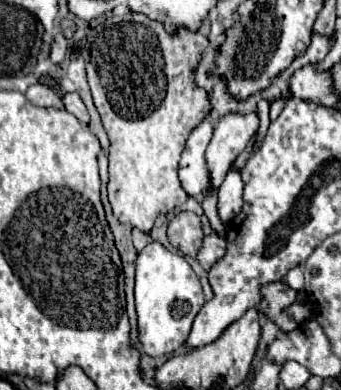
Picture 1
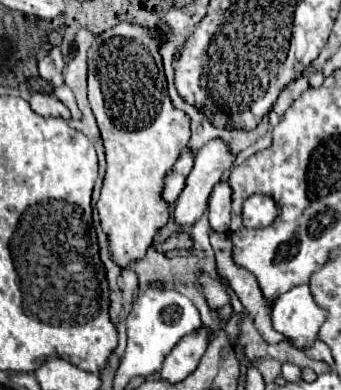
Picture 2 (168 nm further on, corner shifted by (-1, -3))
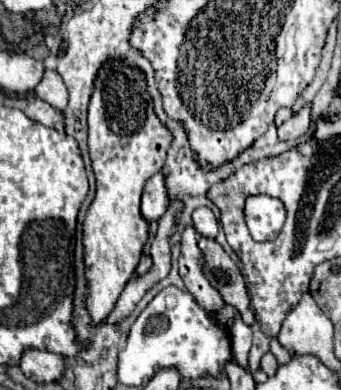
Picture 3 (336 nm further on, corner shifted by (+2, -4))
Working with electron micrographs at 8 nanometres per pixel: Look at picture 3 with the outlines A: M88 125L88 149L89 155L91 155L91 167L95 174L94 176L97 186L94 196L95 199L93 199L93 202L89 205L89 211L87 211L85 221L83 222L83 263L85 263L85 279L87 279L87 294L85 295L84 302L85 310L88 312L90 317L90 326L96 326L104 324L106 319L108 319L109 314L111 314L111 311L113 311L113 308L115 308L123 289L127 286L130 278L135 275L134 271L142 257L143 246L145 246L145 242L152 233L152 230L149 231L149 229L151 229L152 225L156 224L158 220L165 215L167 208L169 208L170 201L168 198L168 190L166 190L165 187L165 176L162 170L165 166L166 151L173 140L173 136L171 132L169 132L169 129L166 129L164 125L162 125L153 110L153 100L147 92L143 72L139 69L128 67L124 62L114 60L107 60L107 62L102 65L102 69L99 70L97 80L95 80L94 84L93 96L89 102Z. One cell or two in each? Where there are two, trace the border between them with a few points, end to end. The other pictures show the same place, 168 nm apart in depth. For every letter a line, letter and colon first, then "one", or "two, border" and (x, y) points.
A: two, border (161, 172), (156, 172), (144, 183), (140, 197), (140, 214), (151, 225)

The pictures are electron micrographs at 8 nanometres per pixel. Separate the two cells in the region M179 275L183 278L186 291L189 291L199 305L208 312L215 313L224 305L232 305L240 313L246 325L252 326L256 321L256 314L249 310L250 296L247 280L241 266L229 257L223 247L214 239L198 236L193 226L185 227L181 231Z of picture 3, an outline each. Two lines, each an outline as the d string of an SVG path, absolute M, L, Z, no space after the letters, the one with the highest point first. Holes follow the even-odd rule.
M193 226L185 227L181 231L179 275L183 278L186 291L189 291L199 305L208 312L215 313L225 304L217 289L213 288L203 273L203 252L197 246L196 233Z
M198 236L196 241L204 256L205 278L217 289L225 304L232 305L245 324L252 326L256 314L249 310L250 296L241 266L229 257L216 240Z

